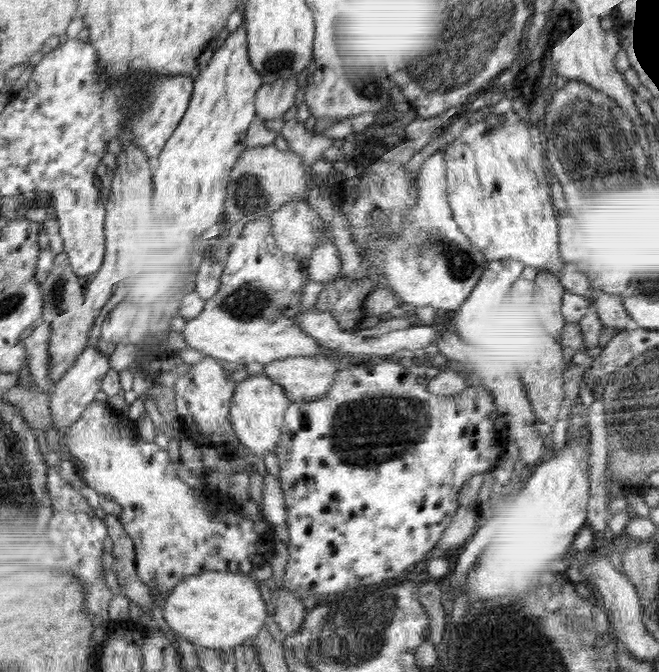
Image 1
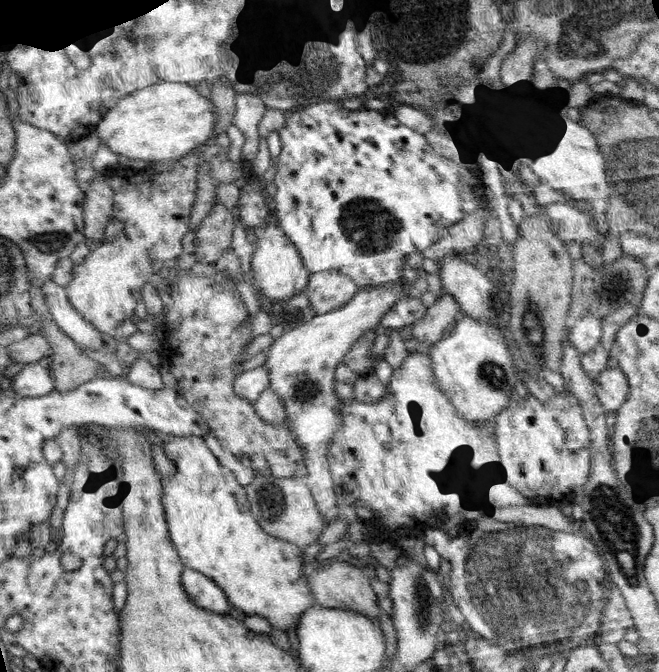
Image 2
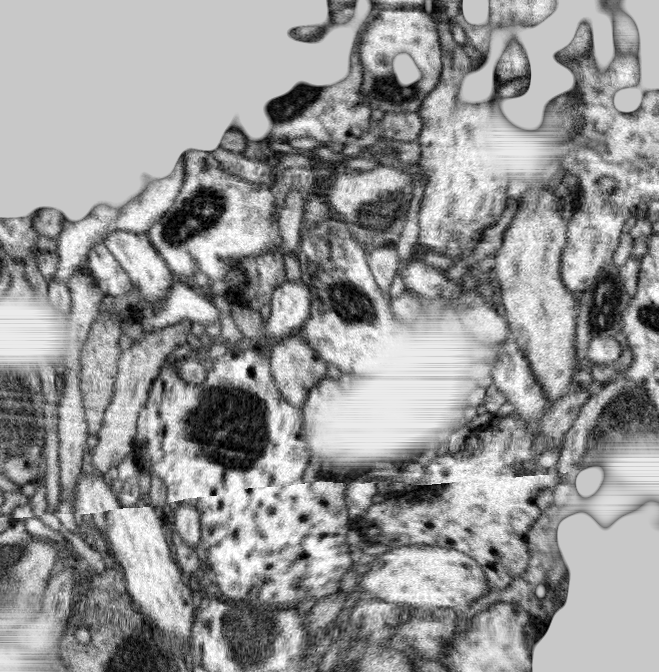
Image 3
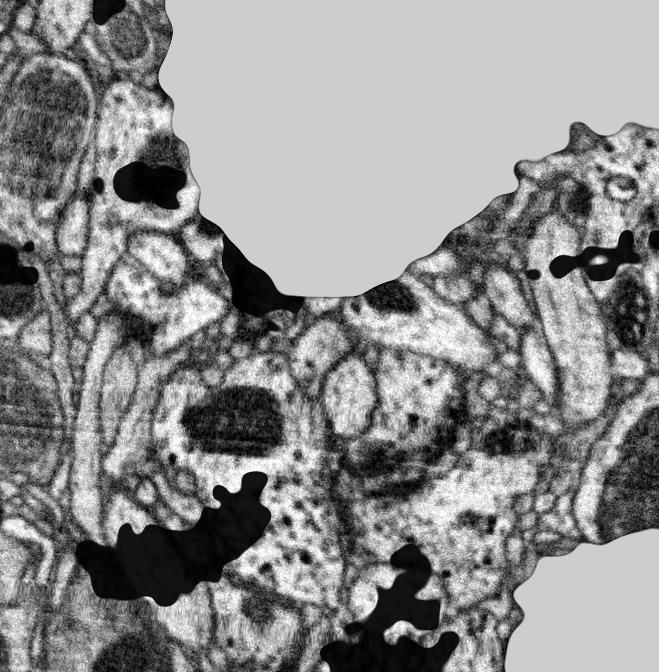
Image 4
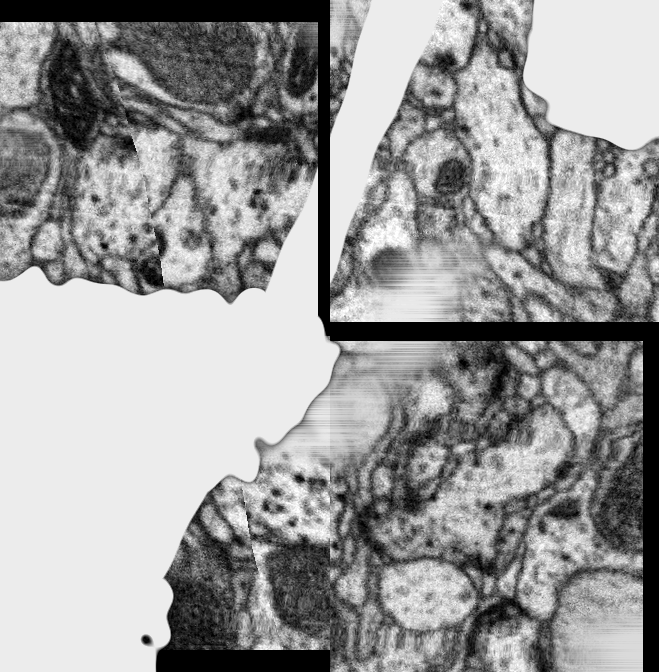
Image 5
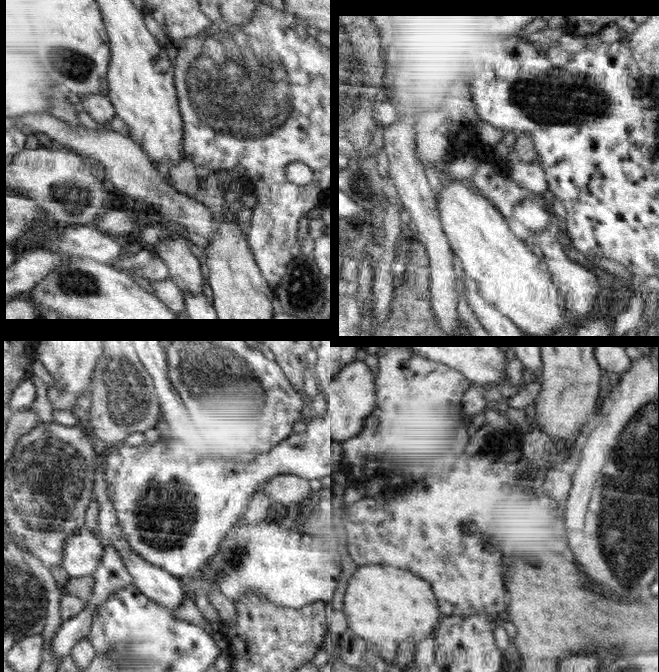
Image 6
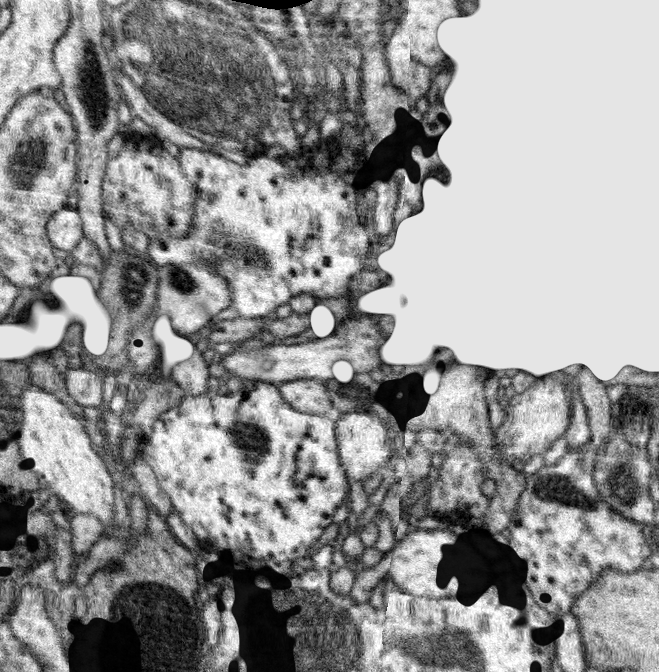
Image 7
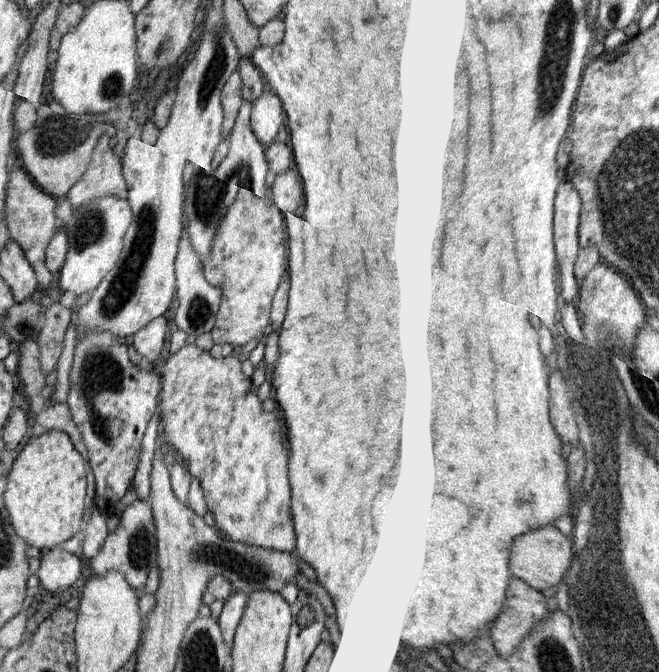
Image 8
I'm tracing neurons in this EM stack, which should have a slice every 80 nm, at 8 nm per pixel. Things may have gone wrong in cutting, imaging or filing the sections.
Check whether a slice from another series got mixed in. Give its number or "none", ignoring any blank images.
8

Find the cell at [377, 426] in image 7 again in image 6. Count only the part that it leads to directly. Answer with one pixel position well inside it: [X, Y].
[347, 401]

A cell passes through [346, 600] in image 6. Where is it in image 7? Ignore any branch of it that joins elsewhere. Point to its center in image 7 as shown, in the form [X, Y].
[429, 563]

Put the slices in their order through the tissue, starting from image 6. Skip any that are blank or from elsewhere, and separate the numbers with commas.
6, 4, 3, 1, 5, 2, 7

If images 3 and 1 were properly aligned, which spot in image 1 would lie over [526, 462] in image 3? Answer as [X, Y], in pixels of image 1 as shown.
[80, 456]

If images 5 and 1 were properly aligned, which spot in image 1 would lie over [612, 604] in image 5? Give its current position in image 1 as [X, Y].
[16, 614]

